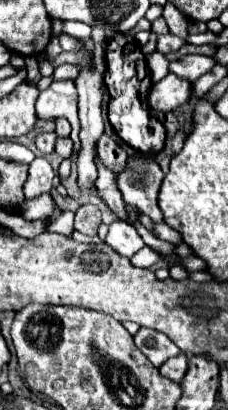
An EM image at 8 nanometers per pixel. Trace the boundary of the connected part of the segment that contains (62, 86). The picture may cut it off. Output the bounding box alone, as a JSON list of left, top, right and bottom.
[36,79,80,149]

